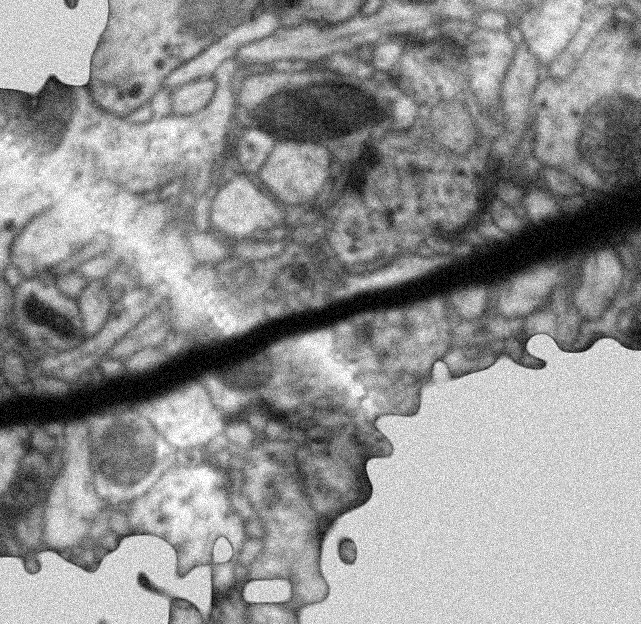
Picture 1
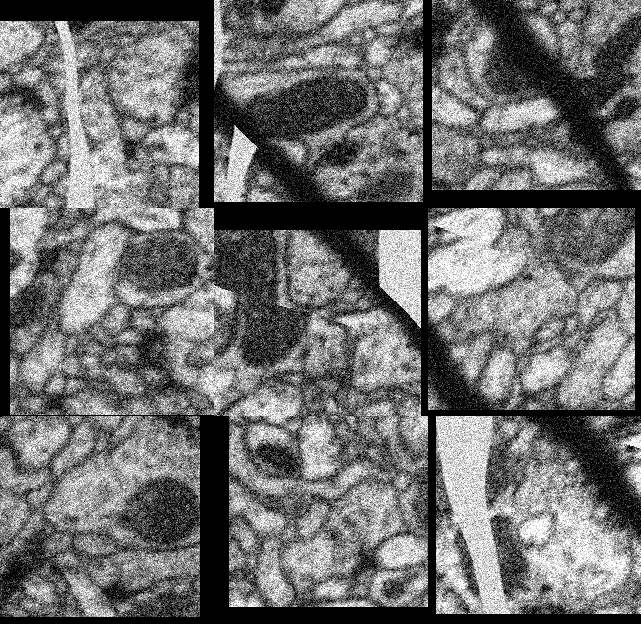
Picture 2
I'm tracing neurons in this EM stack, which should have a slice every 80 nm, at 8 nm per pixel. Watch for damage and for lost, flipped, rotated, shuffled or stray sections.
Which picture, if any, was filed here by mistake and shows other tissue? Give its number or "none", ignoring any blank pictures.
none

